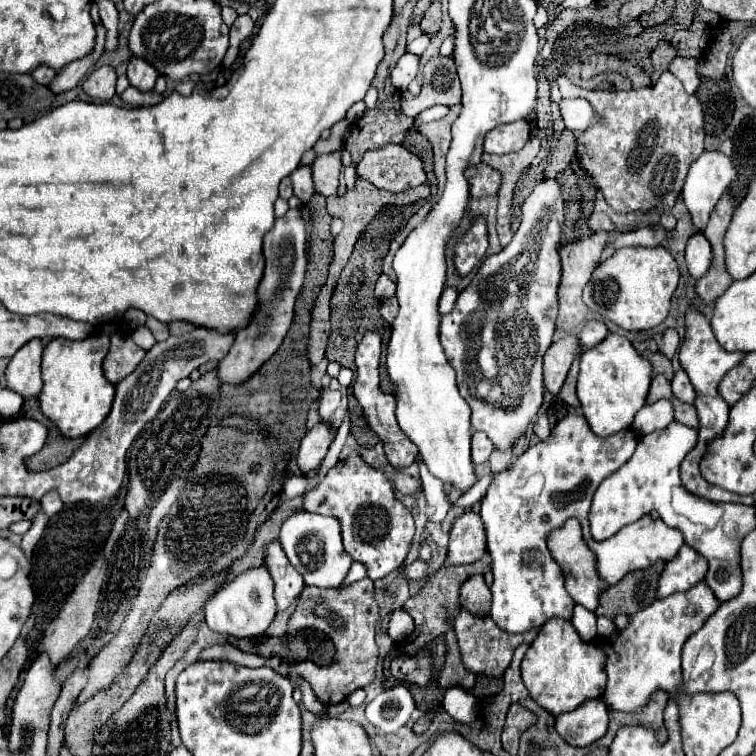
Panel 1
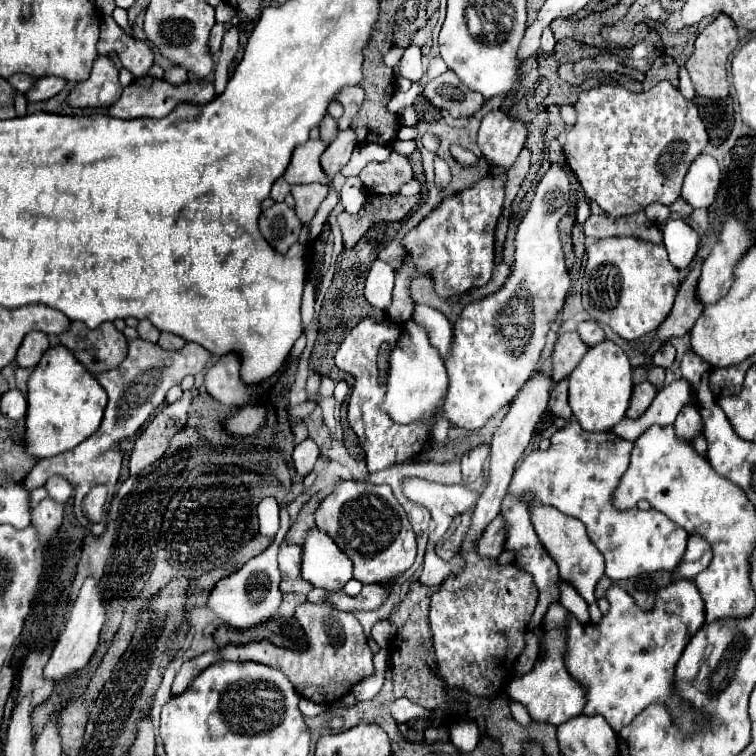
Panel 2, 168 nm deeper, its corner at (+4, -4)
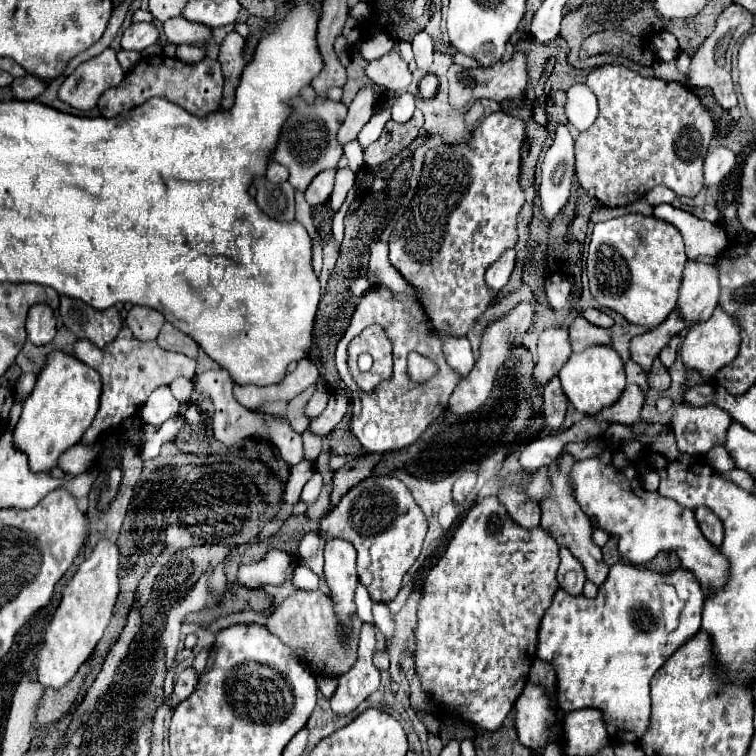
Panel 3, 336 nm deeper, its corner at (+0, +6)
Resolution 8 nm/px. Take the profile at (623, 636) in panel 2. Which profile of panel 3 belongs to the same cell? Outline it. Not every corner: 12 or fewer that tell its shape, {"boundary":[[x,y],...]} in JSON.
{"boundary":[[611,566],[559,588],[537,658],[563,712],[639,742],[651,678],[699,632],[699,582]]}

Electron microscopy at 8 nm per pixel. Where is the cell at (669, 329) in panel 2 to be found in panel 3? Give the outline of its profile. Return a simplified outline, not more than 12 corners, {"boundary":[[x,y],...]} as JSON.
{"boundary":[[669,314],[657,328],[631,338],[631,360],[647,374],[685,322]]}

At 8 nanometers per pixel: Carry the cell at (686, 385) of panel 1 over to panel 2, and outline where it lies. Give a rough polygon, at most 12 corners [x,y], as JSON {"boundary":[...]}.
{"boundary":[[687,404],[675,420],[677,436],[693,440],[701,432],[695,404]]}

